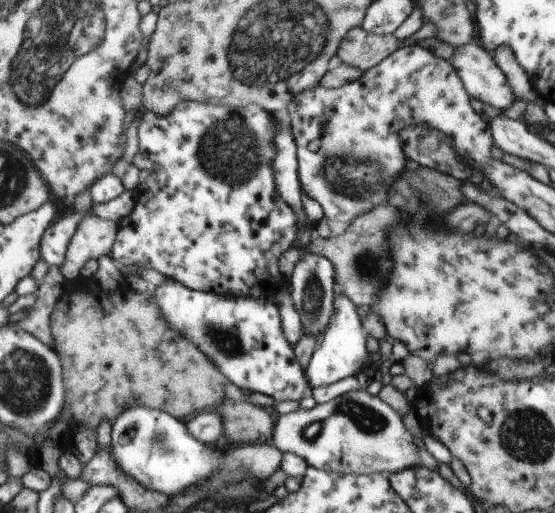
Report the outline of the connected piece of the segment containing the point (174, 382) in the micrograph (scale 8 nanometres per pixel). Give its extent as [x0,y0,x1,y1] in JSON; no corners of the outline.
[50,285,231,450]

